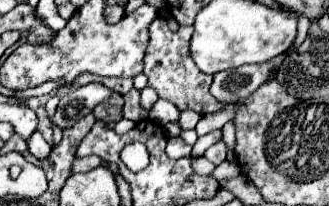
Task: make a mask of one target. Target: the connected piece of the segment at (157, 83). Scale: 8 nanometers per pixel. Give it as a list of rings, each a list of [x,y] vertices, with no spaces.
[[[158,17],[150,25],[150,45],[144,57],[144,75],[148,77],[148,85],[156,89],[160,99],[172,101],[180,111],[184,109],[194,109],[200,115],[216,113],[220,111],[226,103],[218,101],[210,95],[210,85],[212,77],[202,73],[196,63],[190,57],[190,37],[192,37],[192,27],[178,27],[178,31],[170,31],[166,19]]]

